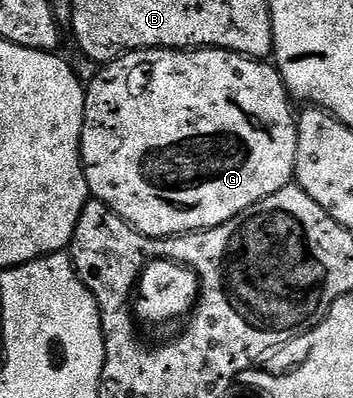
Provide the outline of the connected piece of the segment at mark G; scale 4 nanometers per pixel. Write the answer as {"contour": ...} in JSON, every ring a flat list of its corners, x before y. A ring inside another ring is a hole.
{"contour":[[142,48,129,50,101,68,104,69,86,84,84,125,80,131,80,160,84,164,89,193,107,208,117,212,131,228,137,228,143,236,171,238,222,226,222,222,230,222,230,218,242,214,242,210,293,183,296,171,297,117,294,112,292,116,293,105,290,103,288,89,284,86,284,79,271,63,254,60,250,56,239,56,236,52,227,52,225,48]]}

